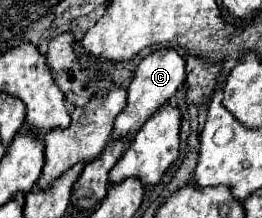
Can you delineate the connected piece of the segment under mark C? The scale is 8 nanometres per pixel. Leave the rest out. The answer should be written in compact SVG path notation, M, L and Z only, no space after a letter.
M159 49L159 51L153 51L151 55L147 55L133 73L131 85L127 89L127 93L129 93L127 107L125 107L125 111L121 111L121 115L117 115L111 139L115 139L115 141L131 139L145 125L145 119L149 119L153 113L157 113L181 89L183 83L185 83L185 61L175 49Z

